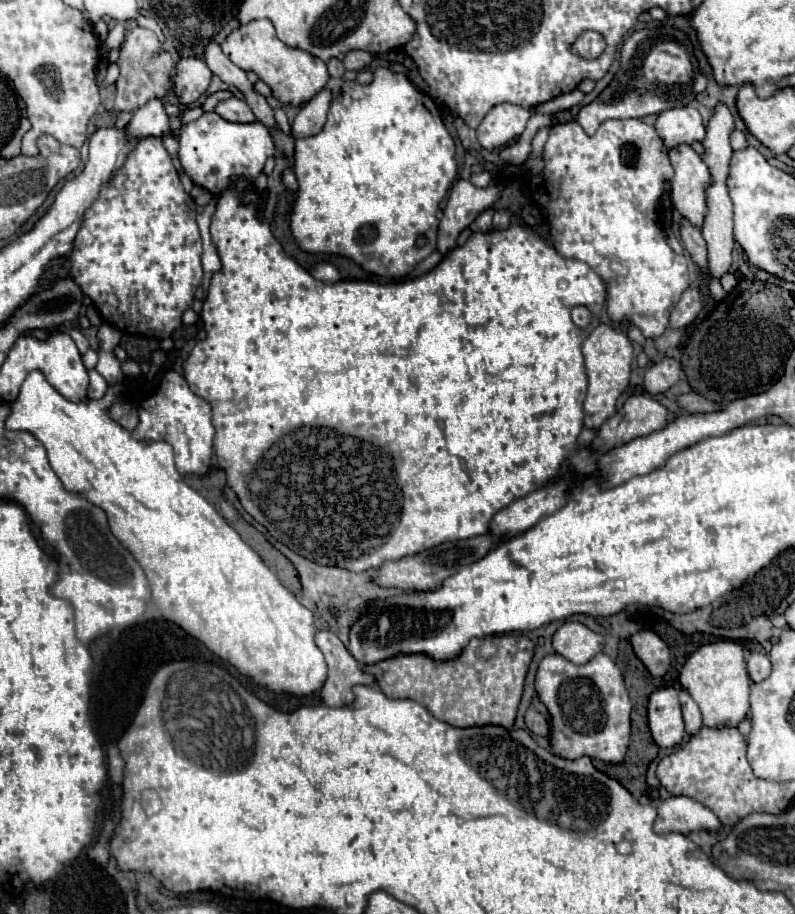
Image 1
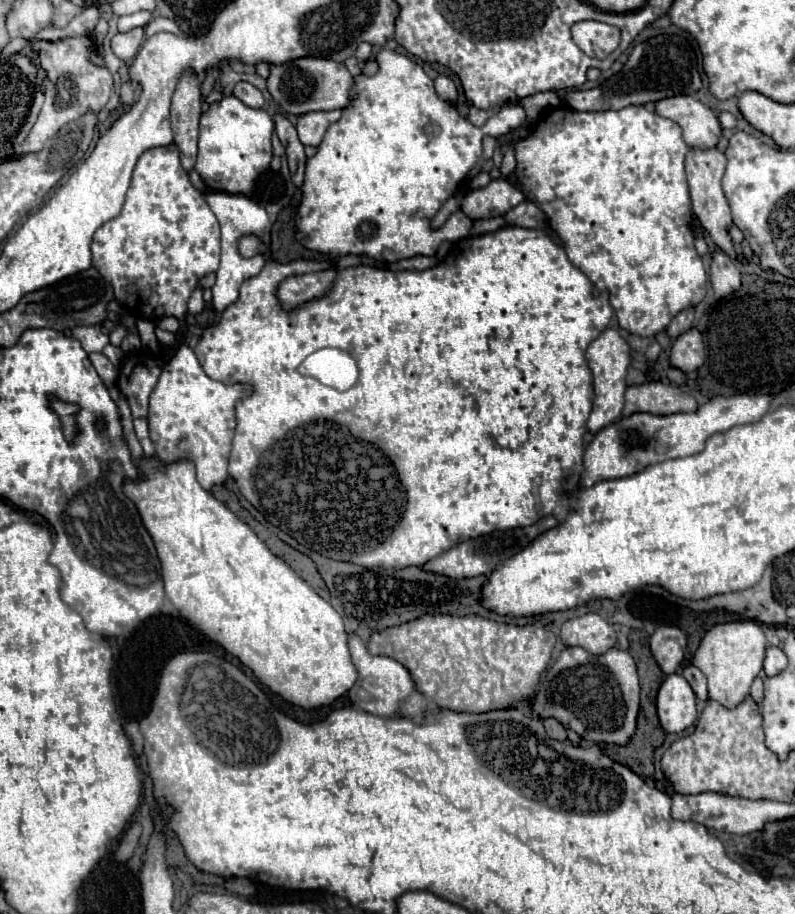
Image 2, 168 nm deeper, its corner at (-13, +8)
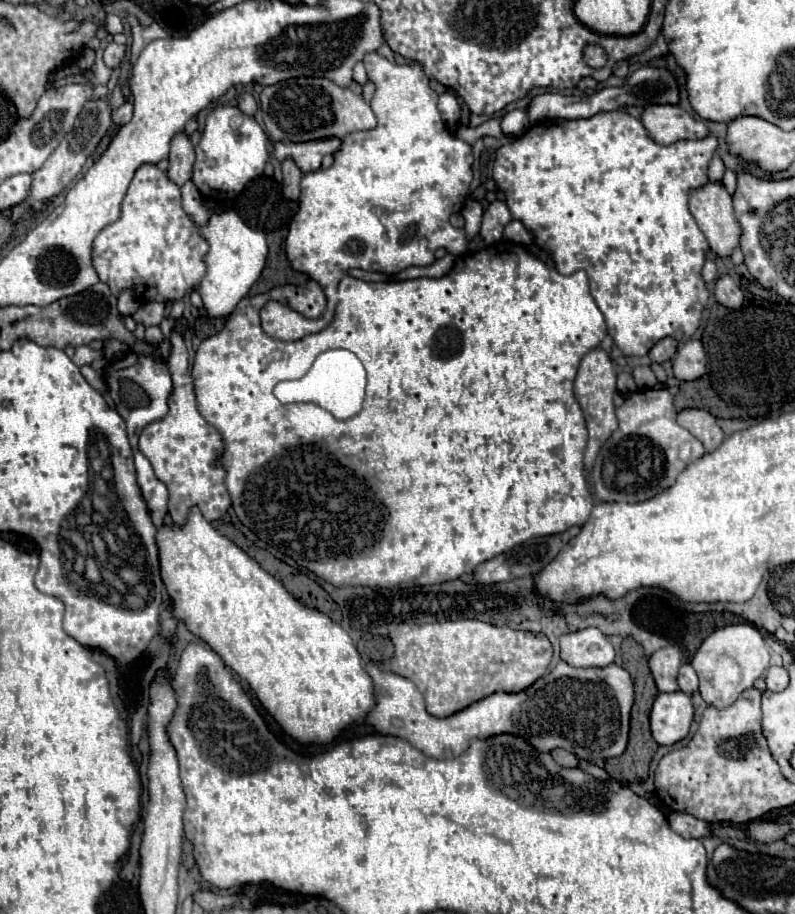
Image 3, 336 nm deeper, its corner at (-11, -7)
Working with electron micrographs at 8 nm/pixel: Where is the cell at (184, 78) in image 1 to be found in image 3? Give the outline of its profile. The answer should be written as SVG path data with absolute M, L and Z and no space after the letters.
M184 131L176 133L174 139L172 139L172 149L170 149L168 177L176 185L182 187L186 181L192 179L194 161L196 161L196 153L194 153L194 145L192 145L190 137Z

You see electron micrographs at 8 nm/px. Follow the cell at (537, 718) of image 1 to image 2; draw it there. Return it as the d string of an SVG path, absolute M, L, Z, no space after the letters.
M552 718L544 720L544 728L546 728L546 734L548 734L550 738L554 738L554 740L560 740L560 742L566 742L566 740L568 740L564 726L558 724L556 720L552 720Z

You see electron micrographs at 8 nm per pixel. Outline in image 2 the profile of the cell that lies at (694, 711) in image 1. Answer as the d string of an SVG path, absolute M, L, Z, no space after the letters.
M692 664L684 666L684 668L682 668L682 676L684 676L684 678L688 680L688 684L692 686L696 698L708 700L708 692L706 692L706 676L704 676L696 666L692 666Z

